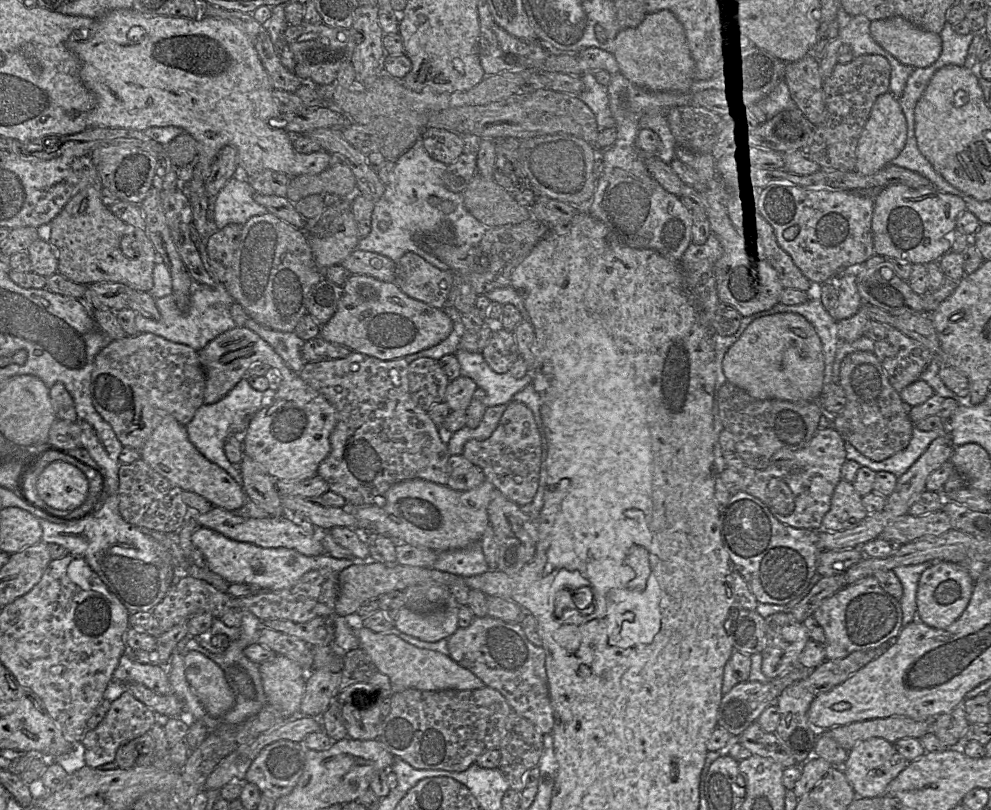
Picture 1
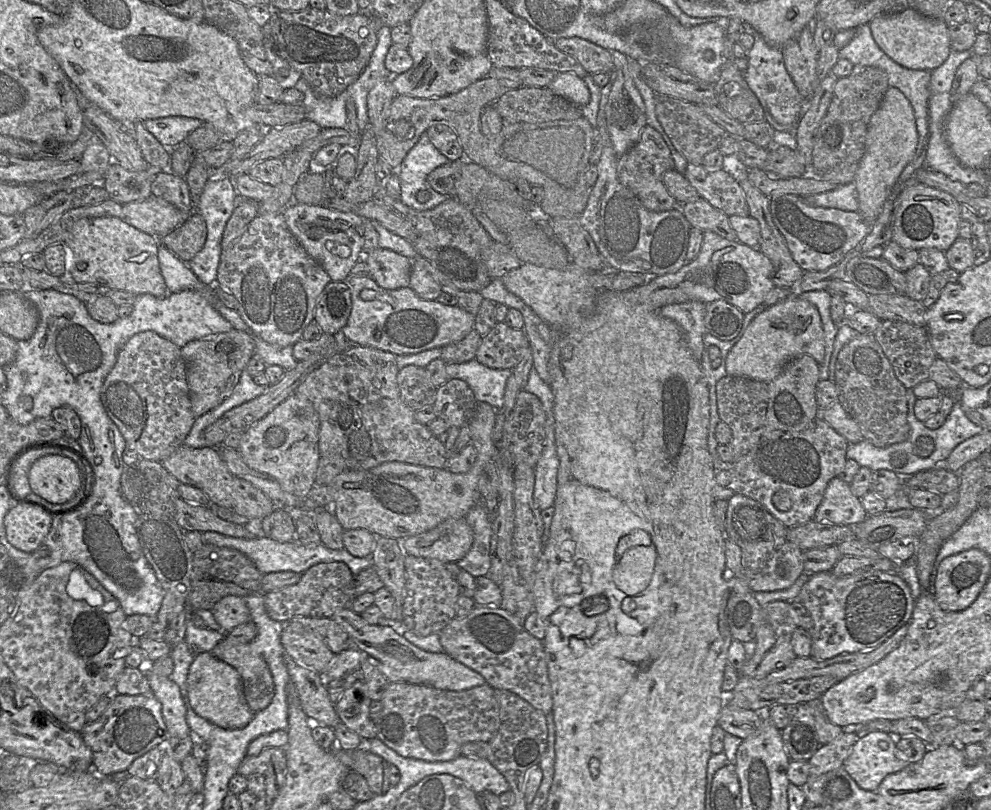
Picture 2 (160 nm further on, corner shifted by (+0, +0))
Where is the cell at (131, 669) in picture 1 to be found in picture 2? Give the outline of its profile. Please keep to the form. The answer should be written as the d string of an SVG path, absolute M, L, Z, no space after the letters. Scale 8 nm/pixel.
M147 671L147 678L152 694L162 704L162 714L170 737L186 738L192 735L179 686L169 677L150 671Z

